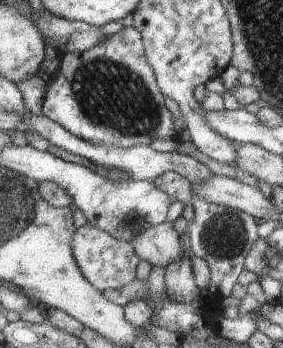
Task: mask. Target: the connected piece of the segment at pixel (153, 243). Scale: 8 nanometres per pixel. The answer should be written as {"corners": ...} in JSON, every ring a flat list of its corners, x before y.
{"corners":[[164,222,148,230,134,244,143,260,167,269,170,264,182,260,185,256,180,235,174,222]]}

